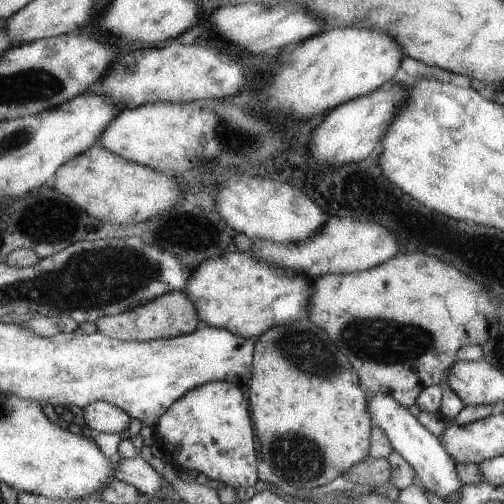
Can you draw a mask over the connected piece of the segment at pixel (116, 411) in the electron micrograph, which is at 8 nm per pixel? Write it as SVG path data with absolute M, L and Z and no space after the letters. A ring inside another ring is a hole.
M95 400L85 404L82 410L81 425L92 433L121 434L127 430L130 417L117 406L112 406L103 400Z

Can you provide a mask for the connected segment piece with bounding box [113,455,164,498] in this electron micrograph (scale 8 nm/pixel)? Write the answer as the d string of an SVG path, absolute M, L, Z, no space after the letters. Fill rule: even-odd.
M139 455L129 459L114 461L113 479L137 488L147 498L155 496L163 486L164 479Z

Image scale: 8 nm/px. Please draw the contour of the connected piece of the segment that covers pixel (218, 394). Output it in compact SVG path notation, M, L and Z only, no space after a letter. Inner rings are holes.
M212 381L193 388L173 402L154 428L163 448L172 453L180 470L195 470L236 489L253 486L257 480L255 464L258 461L253 450L251 419L247 400L235 386Z

